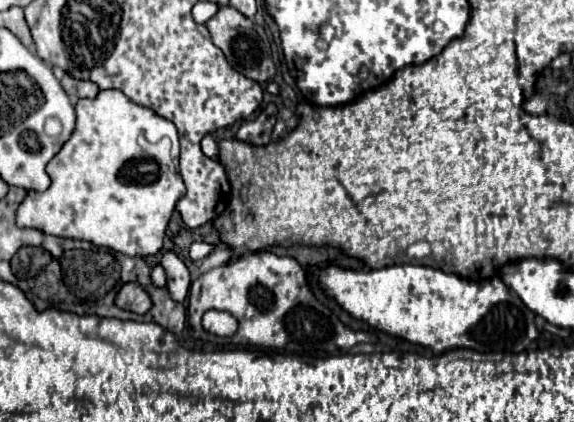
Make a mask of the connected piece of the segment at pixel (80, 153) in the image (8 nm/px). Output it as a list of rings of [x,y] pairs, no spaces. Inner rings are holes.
[[[101,90],[95,100],[79,100],[75,106],[77,126],[73,136],[65,142],[61,152],[47,164],[47,174],[51,176],[51,186],[45,192],[29,192],[17,210],[17,226],[35,228],[51,236],[87,240],[97,246],[111,248],[125,256],[151,256],[163,250],[163,238],[169,218],[175,210],[179,198],[185,196],[185,184],[177,172],[177,162],[173,168],[157,162],[149,154],[139,150],[137,136],[145,130],[169,132],[173,150],[177,152],[177,128],[165,118],[157,116],[151,108],[131,102],[119,90]]]

